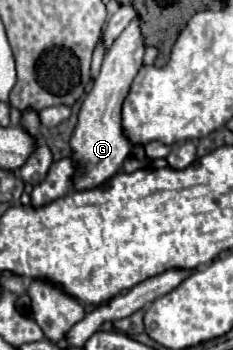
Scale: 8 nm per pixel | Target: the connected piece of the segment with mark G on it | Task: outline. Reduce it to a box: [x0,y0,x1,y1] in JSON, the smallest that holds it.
[70,16,146,190]

